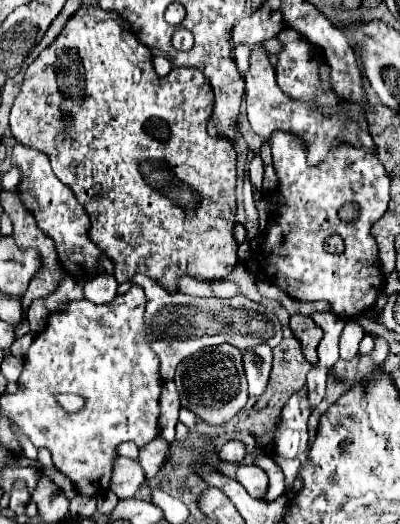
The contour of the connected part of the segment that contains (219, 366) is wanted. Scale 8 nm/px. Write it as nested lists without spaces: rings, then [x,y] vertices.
[[[228,343],[200,349],[192,357],[180,361],[174,383],[180,393],[180,405],[184,409],[190,409],[202,423],[212,427],[228,423],[248,401],[242,351]]]

